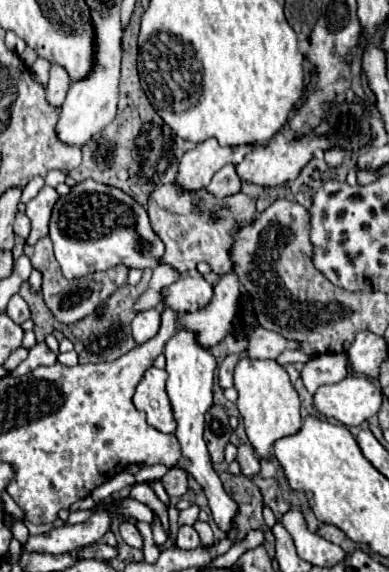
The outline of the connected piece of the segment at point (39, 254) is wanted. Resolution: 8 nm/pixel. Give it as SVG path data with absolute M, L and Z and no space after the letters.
M42 237L38 243L34 245L24 245L24 255L30 259L32 267L36 271L42 273L42 297L44 297L44 303L46 307L52 311L52 315L60 321L60 323L76 323L80 319L84 319L86 315L92 315L96 311L96 307L100 303L104 303L122 283L126 283L126 277L128 277L128 267L124 265L116 265L108 271L98 271L98 273L92 273L92 275L86 275L82 279L76 279L76 281L68 281L58 263L56 263L56 257L54 257L54 251L52 251L52 241L50 237Z

